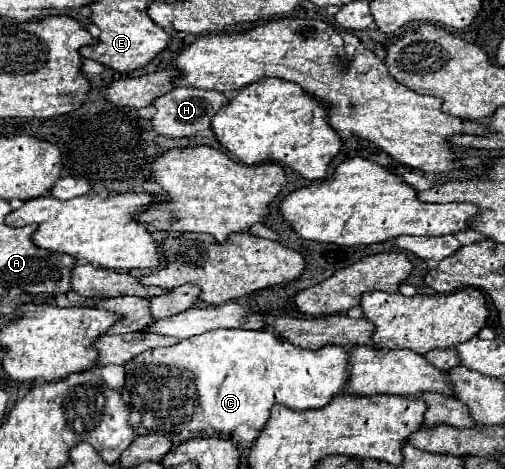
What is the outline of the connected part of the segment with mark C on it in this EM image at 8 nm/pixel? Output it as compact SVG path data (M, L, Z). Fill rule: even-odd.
M210 330L186 338L174 346L152 348L124 364L124 400L130 408L142 414L142 426L158 432L176 444L182 442L182 430L200 434L206 430L228 434L240 424L260 430L274 404L284 404L294 410L320 408L346 388L348 380L348 354L342 346L322 346L322 350L306 350L290 344L288 340L266 330Z

